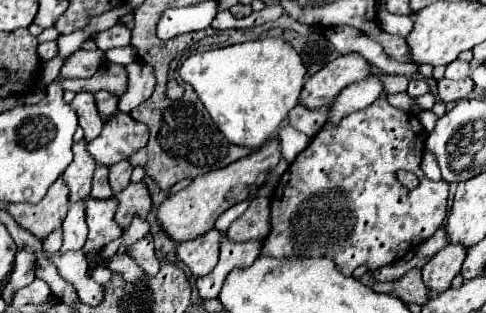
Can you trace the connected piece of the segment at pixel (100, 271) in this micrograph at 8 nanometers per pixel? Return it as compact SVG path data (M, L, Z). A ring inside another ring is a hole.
M92 266L90 268L90 278L98 284L104 284L104 280L110 280L112 272L106 268L106 266Z

